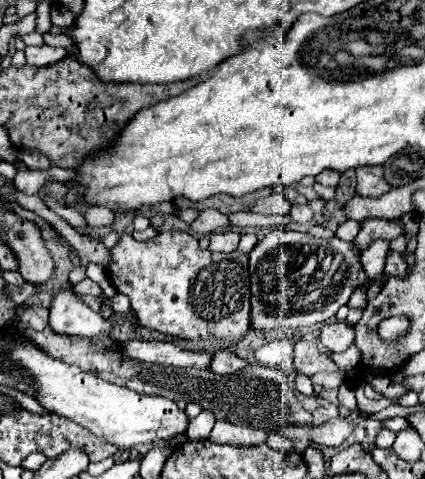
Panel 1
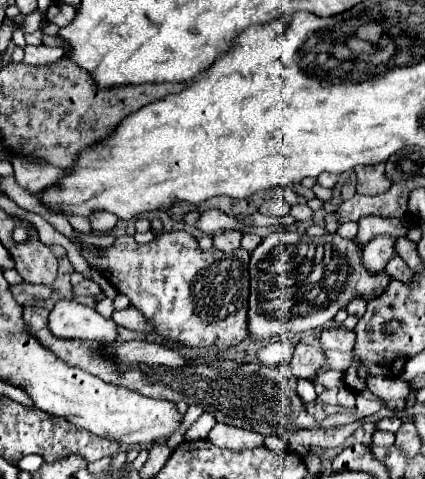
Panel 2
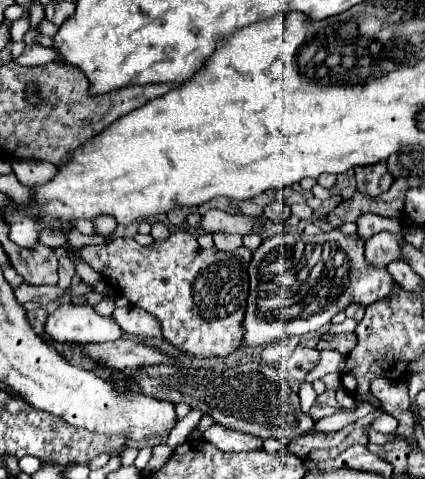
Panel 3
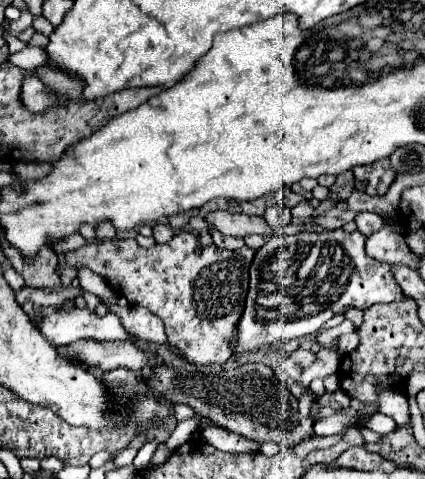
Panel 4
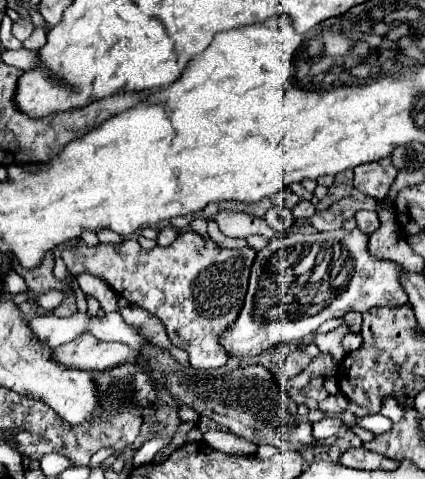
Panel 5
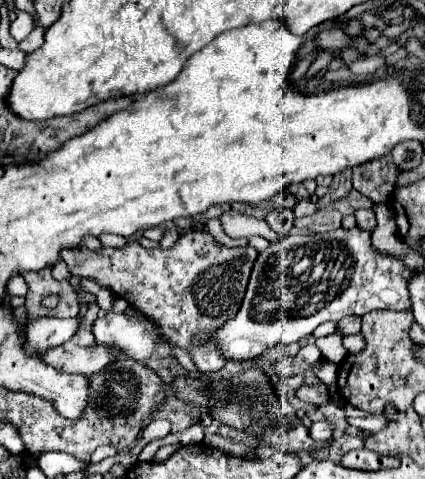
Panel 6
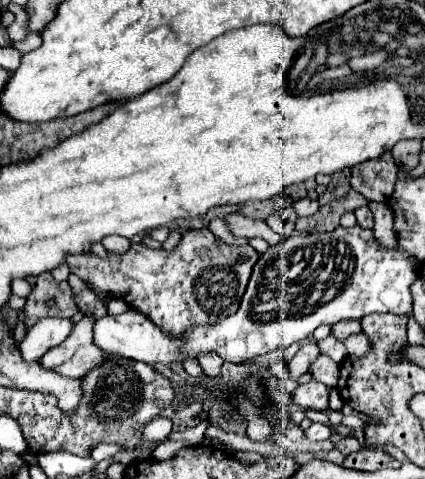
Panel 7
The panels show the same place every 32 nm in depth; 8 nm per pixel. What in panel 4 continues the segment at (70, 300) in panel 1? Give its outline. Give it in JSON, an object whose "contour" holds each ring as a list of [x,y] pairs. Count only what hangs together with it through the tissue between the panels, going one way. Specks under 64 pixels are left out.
{"contour":[[[88,308],[84,310],[70,310],[70,312],[54,312],[52,316],[36,318],[34,328],[52,344],[64,346],[80,338],[94,338],[102,340],[122,340],[122,342],[136,342],[138,338],[130,334],[116,314],[106,314],[104,318],[92,314]]]}

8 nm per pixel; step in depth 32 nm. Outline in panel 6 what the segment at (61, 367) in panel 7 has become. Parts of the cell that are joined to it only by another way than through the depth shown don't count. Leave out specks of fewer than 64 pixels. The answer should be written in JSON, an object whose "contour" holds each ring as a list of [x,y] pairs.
{"contour":[[[91,304],[83,317],[80,328],[74,338],[64,342],[60,348],[50,348],[44,354],[44,364],[50,364],[68,374],[94,374],[96,370],[108,366],[114,358],[124,358],[124,354],[100,348],[96,344],[91,326],[97,318],[99,306]]]}

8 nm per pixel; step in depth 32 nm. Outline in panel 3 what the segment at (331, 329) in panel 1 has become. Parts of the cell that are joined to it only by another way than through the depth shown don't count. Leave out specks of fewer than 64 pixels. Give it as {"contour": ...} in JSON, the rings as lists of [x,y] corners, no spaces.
{"contour":[[[338,334],[338,336],[326,336],[318,342],[317,349],[338,350],[340,354],[348,354],[356,346],[356,334]]]}

